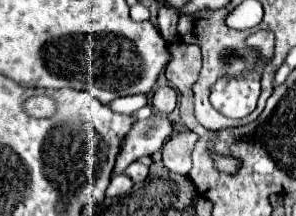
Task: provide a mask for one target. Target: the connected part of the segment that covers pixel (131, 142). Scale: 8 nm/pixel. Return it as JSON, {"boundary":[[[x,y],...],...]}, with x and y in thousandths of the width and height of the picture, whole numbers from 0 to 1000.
{"boundary":[[[517,523],[503,551],[449,569],[443,606],[422,634],[416,690],[395,727],[389,792],[416,801],[422,773],[436,755],[449,755],[456,736],[470,736],[483,718],[530,708],[557,671],[557,653],[571,644],[578,606],[584,606],[578,551],[544,523]]]}

